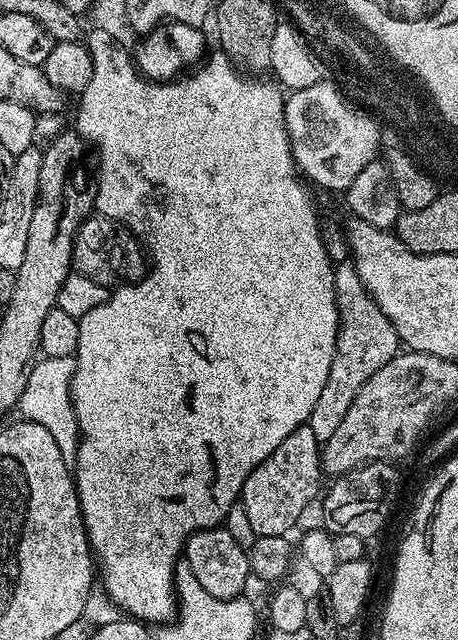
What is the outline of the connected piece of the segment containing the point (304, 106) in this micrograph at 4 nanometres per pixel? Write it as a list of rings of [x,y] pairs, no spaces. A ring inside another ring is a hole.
[[[323,82],[291,91],[284,100],[284,122],[299,173],[311,185],[319,184],[330,192],[345,193],[356,174],[379,155],[378,143],[382,140],[379,121],[369,111],[351,103],[337,83]]]

